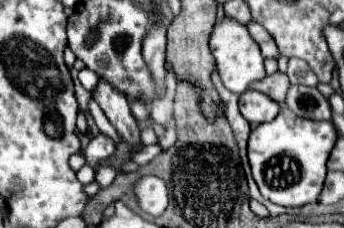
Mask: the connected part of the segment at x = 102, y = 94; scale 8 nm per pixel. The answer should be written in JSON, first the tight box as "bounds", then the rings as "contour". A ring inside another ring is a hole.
{"bounds":[93,80,141,150],"contour":[[[101,80],[97,82],[97,86],[93,90],[93,98],[101,106],[101,110],[109,118],[109,122],[117,128],[121,140],[125,144],[129,144],[131,148],[141,150],[137,120],[133,118],[133,114],[129,110],[127,98],[123,94],[117,94],[117,90],[113,90],[113,86],[107,86],[107,82],[101,82]]]}

